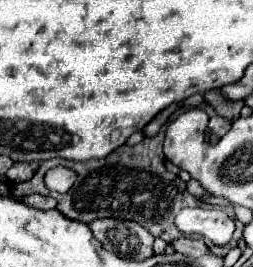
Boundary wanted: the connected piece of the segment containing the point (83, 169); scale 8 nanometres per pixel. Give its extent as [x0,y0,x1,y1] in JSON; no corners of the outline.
[31,108,213,240]

